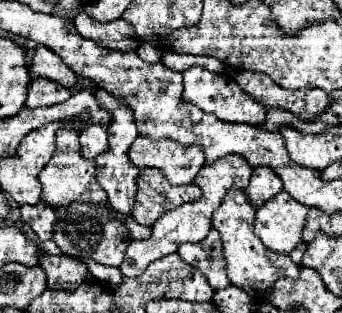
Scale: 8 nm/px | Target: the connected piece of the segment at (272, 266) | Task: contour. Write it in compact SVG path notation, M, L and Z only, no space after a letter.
M243 191L227 193L219 205L219 209L213 213L213 227L219 231L223 239L223 253L227 261L227 277L231 285L237 285L251 297L259 297L265 289L269 289L279 277L291 277L295 279L299 275L299 267L291 261L289 255L273 253L267 249L261 239L253 233L253 221L255 221L253 205L249 205L249 199Z

